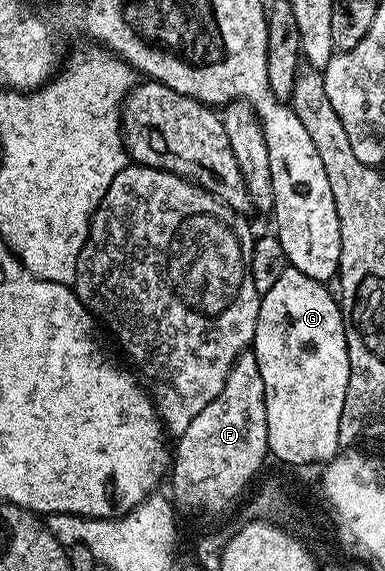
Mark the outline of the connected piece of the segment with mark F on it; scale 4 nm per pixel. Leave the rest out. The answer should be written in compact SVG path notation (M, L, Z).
M254 351L243 352L235 359L221 394L217 394L217 398L189 422L185 434L177 437L176 444L179 445L173 448L170 495L180 509L223 512L246 490L247 483L258 474L263 459L269 456L265 382L261 382L261 370Z

